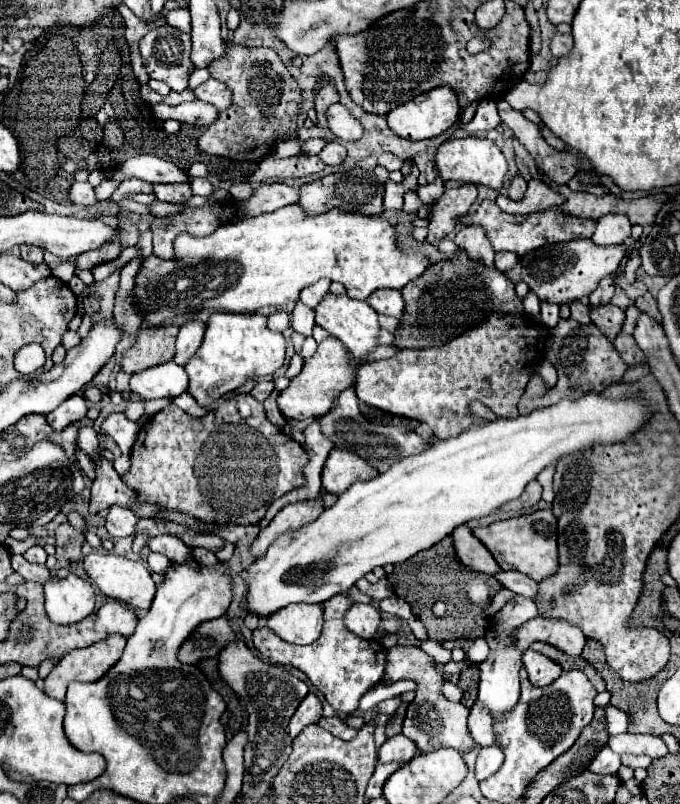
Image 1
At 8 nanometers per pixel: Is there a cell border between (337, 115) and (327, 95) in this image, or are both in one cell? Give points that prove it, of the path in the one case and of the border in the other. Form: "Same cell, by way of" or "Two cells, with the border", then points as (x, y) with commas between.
Two cells, with the border (328, 129), (326, 119), (327, 108), (331, 106), (331, 104), (340, 103)

